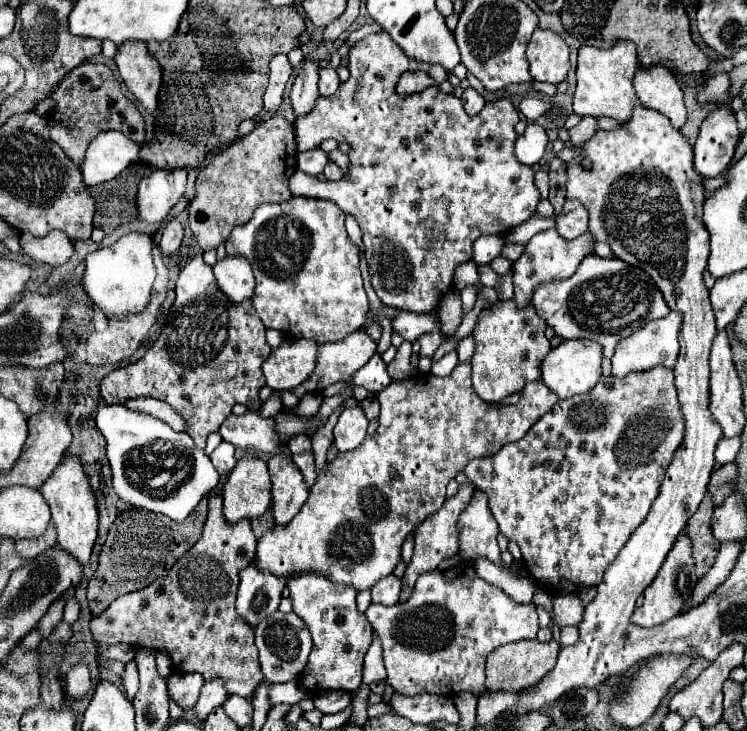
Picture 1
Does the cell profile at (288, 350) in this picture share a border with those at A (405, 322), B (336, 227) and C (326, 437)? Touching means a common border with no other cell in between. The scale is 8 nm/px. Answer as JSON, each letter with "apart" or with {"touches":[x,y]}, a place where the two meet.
{"A":"apart","B":{"touches":[303,338]},"C":"apart"}

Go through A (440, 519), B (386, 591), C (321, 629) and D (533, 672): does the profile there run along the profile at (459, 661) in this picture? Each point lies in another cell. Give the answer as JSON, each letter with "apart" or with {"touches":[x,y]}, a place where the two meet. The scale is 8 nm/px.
{"A":{"touches":[415,582]},"B":{"touches":[385,604]},"C":{"touches":[369,622]},"D":{"touches":[496,648]}}

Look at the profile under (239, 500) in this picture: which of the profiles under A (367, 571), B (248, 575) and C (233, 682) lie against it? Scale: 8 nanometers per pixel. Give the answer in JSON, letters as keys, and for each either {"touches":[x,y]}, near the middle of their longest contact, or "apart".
{"A":"apart","B":"apart","C":{"touches":[224,515]}}

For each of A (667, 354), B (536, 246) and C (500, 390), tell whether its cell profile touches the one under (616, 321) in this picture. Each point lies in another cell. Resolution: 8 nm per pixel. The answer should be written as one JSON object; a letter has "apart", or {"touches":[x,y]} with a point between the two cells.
{"A":{"touches":[634,332]},"B":{"touches":[565,278]},"C":{"touches":[538,315]}}

